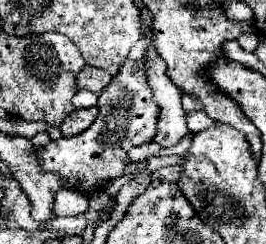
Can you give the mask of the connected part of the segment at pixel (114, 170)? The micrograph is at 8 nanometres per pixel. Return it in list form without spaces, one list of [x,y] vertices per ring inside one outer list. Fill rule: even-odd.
[[[127,57],[119,73],[103,89],[97,101],[99,115],[89,125],[89,129],[73,137],[61,137],[59,141],[51,141],[43,149],[37,149],[43,169],[59,173],[63,177],[65,187],[83,191],[85,195],[91,195],[101,189],[107,181],[121,177],[123,169],[129,165],[127,151],[135,145],[153,141],[153,137],[157,135],[159,105],[153,101],[151,95],[153,93],[145,77],[145,57],[139,61]]]

